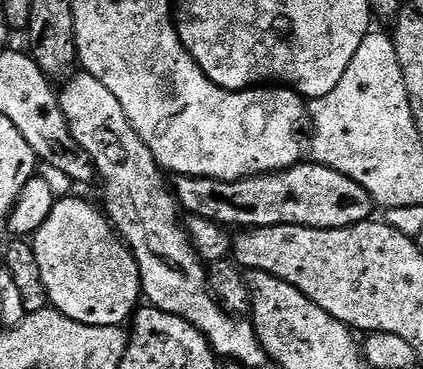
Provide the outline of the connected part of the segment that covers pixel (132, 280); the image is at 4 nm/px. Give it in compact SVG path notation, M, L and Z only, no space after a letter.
M58 197L54 201L51 216L31 238L52 309L92 326L124 327L132 319L143 298L141 273L115 226L114 230L91 203L81 198Z

